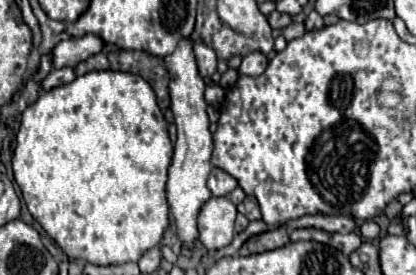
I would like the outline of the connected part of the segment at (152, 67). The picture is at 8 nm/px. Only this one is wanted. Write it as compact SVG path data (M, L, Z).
M111 51L111 53L97 53L87 61L75 67L77 75L85 75L95 69L113 69L113 71L127 71L141 75L155 91L157 105L165 111L169 107L169 79L163 67L163 59L149 55L145 51Z

